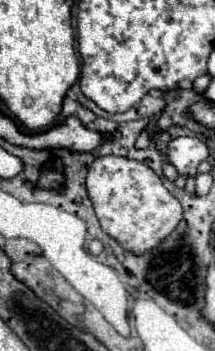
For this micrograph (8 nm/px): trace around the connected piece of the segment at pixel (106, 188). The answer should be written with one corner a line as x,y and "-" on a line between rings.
118,156
96,158
88,170
86,190
102,230
118,240
122,248
136,254
158,246
182,220
180,202
164,188
154,170
138,160

